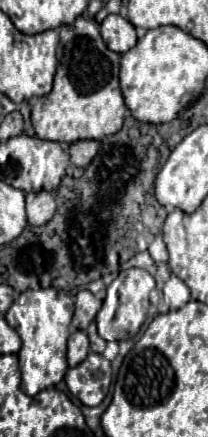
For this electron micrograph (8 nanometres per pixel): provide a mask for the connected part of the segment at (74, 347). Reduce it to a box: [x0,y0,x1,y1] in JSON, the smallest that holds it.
[68,330,90,366]

